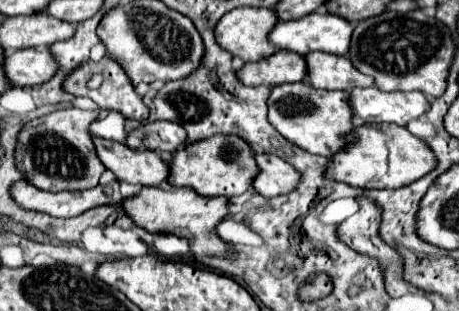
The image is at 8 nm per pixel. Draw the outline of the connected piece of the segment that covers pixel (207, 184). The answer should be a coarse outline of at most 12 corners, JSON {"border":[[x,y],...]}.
{"border":[[215,135],[173,151],[167,183],[205,197],[245,193],[253,149]]}

